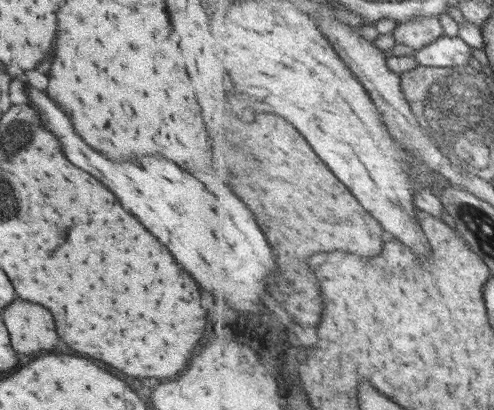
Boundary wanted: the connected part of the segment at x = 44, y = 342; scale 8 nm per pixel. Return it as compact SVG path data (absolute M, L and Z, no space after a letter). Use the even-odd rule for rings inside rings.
M14 300L2 310L12 348L22 354L36 354L56 348L58 334L52 314L32 302Z

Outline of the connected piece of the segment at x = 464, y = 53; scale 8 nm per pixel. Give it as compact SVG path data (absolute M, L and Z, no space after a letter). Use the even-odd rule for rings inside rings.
M444 36L421 48L416 57L426 67L469 67L472 48L462 37Z

